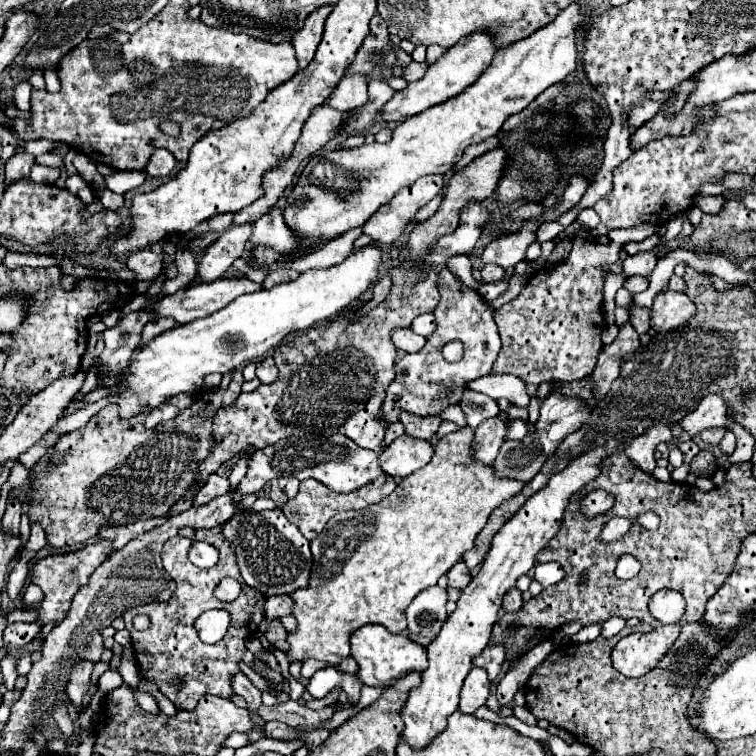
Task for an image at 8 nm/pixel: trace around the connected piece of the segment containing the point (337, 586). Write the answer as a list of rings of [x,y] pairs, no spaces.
[[[462,428],[444,436],[434,452],[434,458],[408,478],[404,478],[396,490],[364,510],[338,512],[322,534],[310,542],[312,550],[312,574],[308,586],[290,594],[294,600],[292,616],[296,618],[296,632],[288,634],[288,662],[306,662],[308,658],[328,662],[332,666],[340,664],[350,656],[350,636],[354,630],[366,624],[382,624],[392,634],[406,632],[406,608],[418,592],[430,588],[438,582],[442,574],[450,570],[462,554],[474,546],[478,532],[486,526],[490,514],[518,494],[524,486],[522,482],[500,478],[490,466],[472,462],[472,436],[470,428]]]

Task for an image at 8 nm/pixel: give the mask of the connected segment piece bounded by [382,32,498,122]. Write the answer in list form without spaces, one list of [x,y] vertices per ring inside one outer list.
[[[478,32],[478,34],[470,34],[470,36],[462,38],[456,46],[446,50],[446,54],[442,54],[432,66],[428,66],[426,74],[420,80],[408,84],[404,90],[396,92],[392,96],[392,100],[386,102],[386,106],[382,106],[382,118],[386,122],[402,122],[404,118],[416,116],[422,110],[428,110],[436,104],[442,104],[442,102],[458,96],[464,88],[468,88],[472,82],[476,82],[476,78],[490,66],[496,50],[498,48],[494,46],[494,42],[490,42],[490,34],[486,36],[484,32]]]

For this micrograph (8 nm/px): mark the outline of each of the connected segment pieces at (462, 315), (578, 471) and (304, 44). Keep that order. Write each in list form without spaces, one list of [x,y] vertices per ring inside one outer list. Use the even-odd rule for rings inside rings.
[[[440,270],[438,292],[440,302],[434,310],[434,334],[428,338],[426,346],[420,352],[404,354],[400,358],[396,366],[396,378],[386,388],[382,412],[386,414],[388,422],[398,422],[402,410],[416,416],[434,416],[450,404],[460,404],[466,382],[490,374],[492,364],[500,352],[500,336],[494,322],[494,310],[486,306],[478,292],[466,288],[450,270]],[[452,340],[460,340],[464,344],[464,358],[460,362],[446,362],[442,356],[444,344]],[[388,406],[392,406],[392,412],[388,412]]]
[[[610,440],[606,446],[594,448],[592,452],[586,452],[578,456],[566,470],[554,474],[550,482],[536,492],[524,506],[518,510],[514,518],[510,518],[502,530],[494,536],[492,548],[484,558],[484,564],[480,572],[472,578],[472,582],[462,590],[462,596],[458,600],[458,608],[450,614],[450,618],[444,622],[440,634],[434,638],[434,642],[426,648],[428,650],[428,668],[422,672],[422,684],[414,690],[410,690],[408,702],[402,710],[402,720],[406,724],[404,728],[404,740],[410,748],[418,750],[428,746],[440,732],[448,726],[448,716],[458,710],[458,694],[462,690],[462,682],[466,674],[472,668],[472,658],[476,658],[490,642],[492,626],[498,618],[498,610],[502,606],[502,596],[510,586],[516,586],[518,576],[528,574],[528,570],[536,564],[536,554],[546,546],[546,542],[556,534],[560,528],[560,520],[564,514],[564,508],[570,502],[570,496],[580,490],[584,484],[592,482],[598,476],[598,462],[610,450],[616,450],[618,446],[624,446],[620,440]]]
[[[320,6],[318,10],[314,10],[306,22],[304,22],[304,28],[298,30],[292,38],[292,46],[296,48],[296,58],[298,58],[298,66],[300,70],[304,70],[310,60],[314,58],[314,52],[320,44],[320,38],[322,38],[322,30],[324,30],[324,22],[328,18],[328,14],[332,12],[332,6]]]

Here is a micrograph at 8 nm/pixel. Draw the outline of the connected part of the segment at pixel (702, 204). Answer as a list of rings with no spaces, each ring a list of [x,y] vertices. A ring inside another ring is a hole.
[[[698,196],[696,198],[696,206],[704,212],[704,214],[718,214],[722,210],[722,206],[726,204],[724,196]]]

